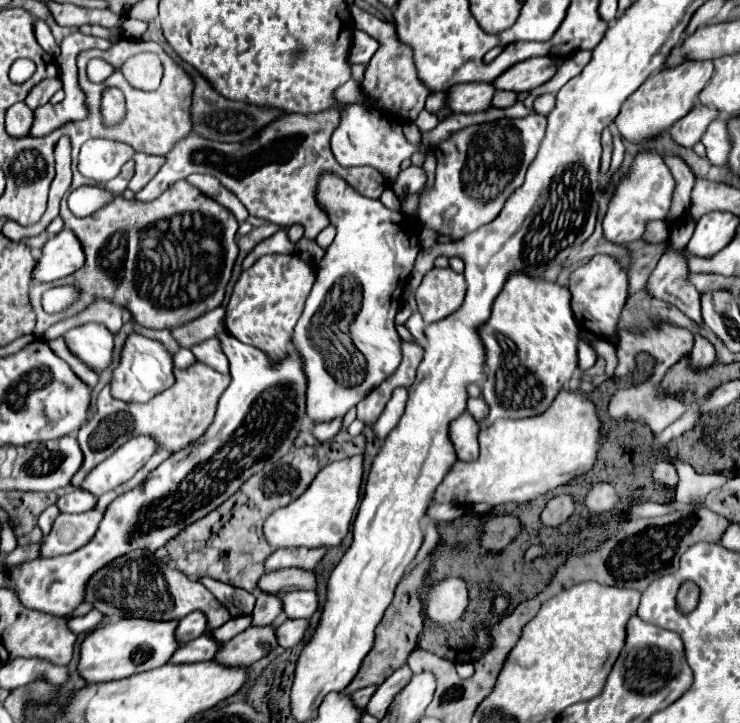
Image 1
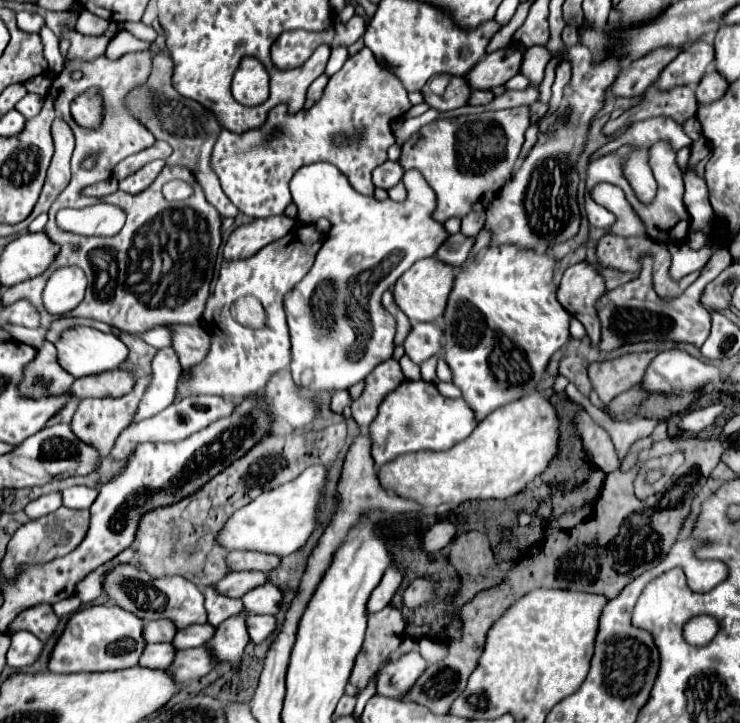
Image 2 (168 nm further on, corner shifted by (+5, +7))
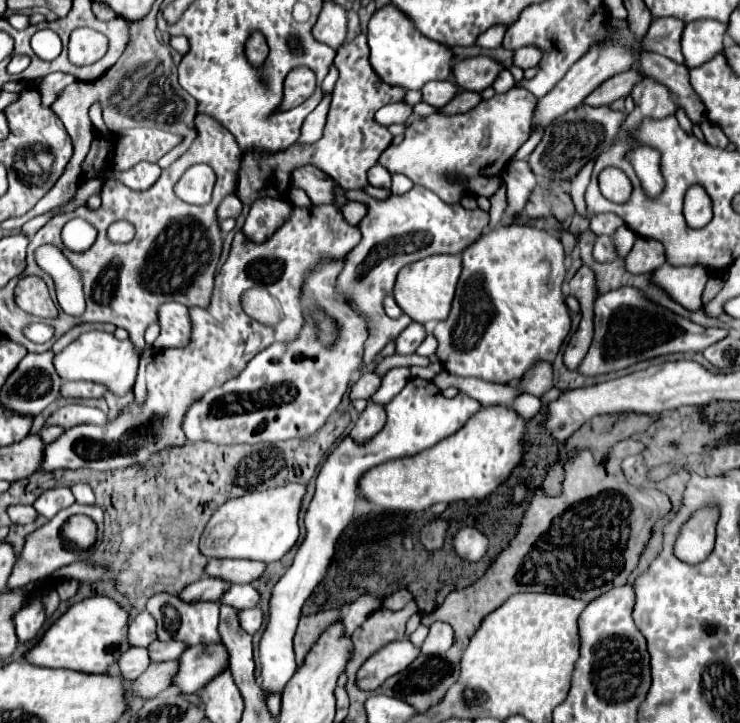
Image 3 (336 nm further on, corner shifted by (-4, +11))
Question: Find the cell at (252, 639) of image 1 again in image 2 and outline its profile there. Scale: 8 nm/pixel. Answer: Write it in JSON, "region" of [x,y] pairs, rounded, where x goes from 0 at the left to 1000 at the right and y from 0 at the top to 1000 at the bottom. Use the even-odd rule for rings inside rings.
{"region":[[[262,895],[262,898],[241,900],[235,920],[227,925],[232,931],[238,931],[241,942],[254,945],[259,939],[270,939],[270,936],[281,934],[292,920],[295,920],[295,914],[281,895]]]}

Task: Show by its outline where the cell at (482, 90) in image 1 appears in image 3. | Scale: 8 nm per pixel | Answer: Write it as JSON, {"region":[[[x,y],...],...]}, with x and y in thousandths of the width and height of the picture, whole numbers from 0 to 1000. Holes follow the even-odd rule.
{"region":[[[580,112],[577,118],[569,120],[569,137],[585,148],[599,148],[609,134],[618,129],[618,118],[612,112]]]}

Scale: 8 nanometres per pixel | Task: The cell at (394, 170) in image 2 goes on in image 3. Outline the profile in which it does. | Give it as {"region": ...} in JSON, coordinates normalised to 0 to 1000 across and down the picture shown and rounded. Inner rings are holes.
{"region":[[[504,228],[496,237],[496,250],[504,259],[515,259],[515,261],[526,261],[528,259],[528,239],[523,234],[518,234],[515,228]]]}

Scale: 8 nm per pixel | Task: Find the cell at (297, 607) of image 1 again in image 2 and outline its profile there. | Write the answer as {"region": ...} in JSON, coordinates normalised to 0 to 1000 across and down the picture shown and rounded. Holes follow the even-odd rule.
{"region":[[[359,806],[359,809],[351,809],[349,815],[341,815],[338,820],[332,820],[332,826],[327,826],[327,831],[330,831],[332,845],[341,851],[346,851],[346,848],[373,851],[378,845],[381,826],[384,826],[384,820],[378,812]]]}

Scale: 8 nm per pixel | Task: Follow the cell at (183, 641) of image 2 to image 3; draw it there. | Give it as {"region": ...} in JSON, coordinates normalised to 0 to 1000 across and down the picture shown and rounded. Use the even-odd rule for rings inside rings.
{"region":[[[207,887],[199,900],[201,900],[201,911],[209,917],[218,914],[236,914],[242,909],[242,903],[247,903],[253,895],[242,892],[242,887],[228,887],[228,889],[218,889],[218,887]]]}

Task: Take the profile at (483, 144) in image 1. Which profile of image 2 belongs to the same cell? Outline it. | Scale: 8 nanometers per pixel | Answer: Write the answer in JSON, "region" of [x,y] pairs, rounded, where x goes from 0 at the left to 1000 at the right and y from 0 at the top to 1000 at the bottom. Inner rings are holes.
{"region":[[[714,145],[708,148],[695,148],[695,151],[681,151],[681,154],[654,154],[646,159],[622,159],[614,165],[592,165],[576,176],[570,176],[565,184],[559,184],[546,201],[543,201],[543,214],[541,225],[546,234],[565,234],[576,245],[578,256],[589,267],[589,289],[584,300],[592,308],[600,308],[608,300],[630,300],[641,286],[651,278],[662,278],[673,270],[673,264],[692,248],[697,220],[705,209],[708,201],[708,184],[716,176],[716,156]]]}

